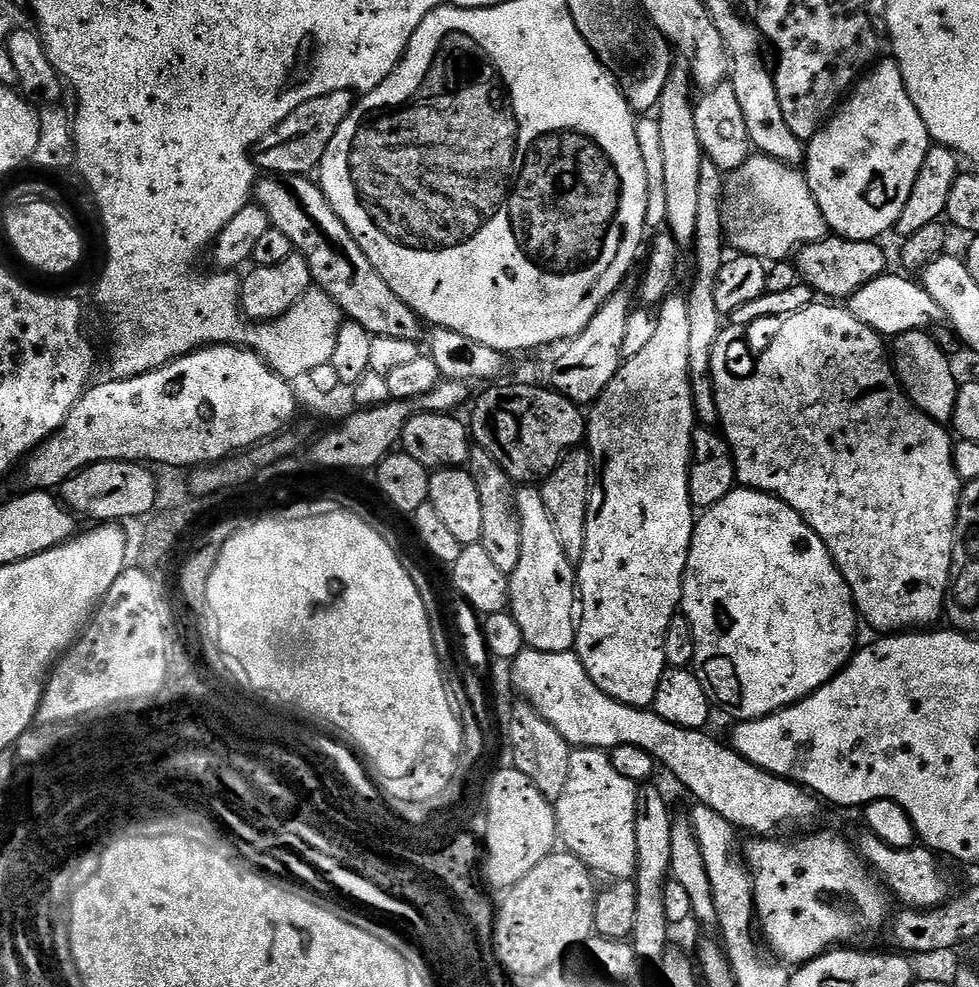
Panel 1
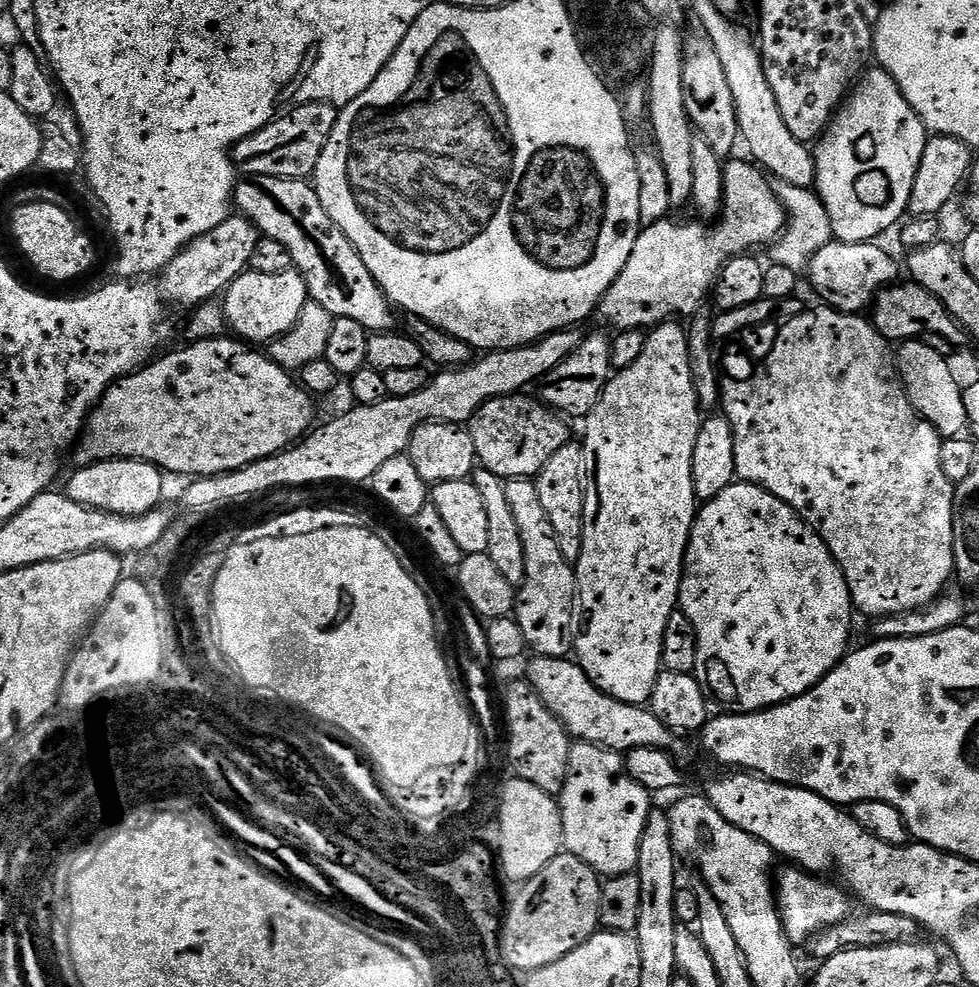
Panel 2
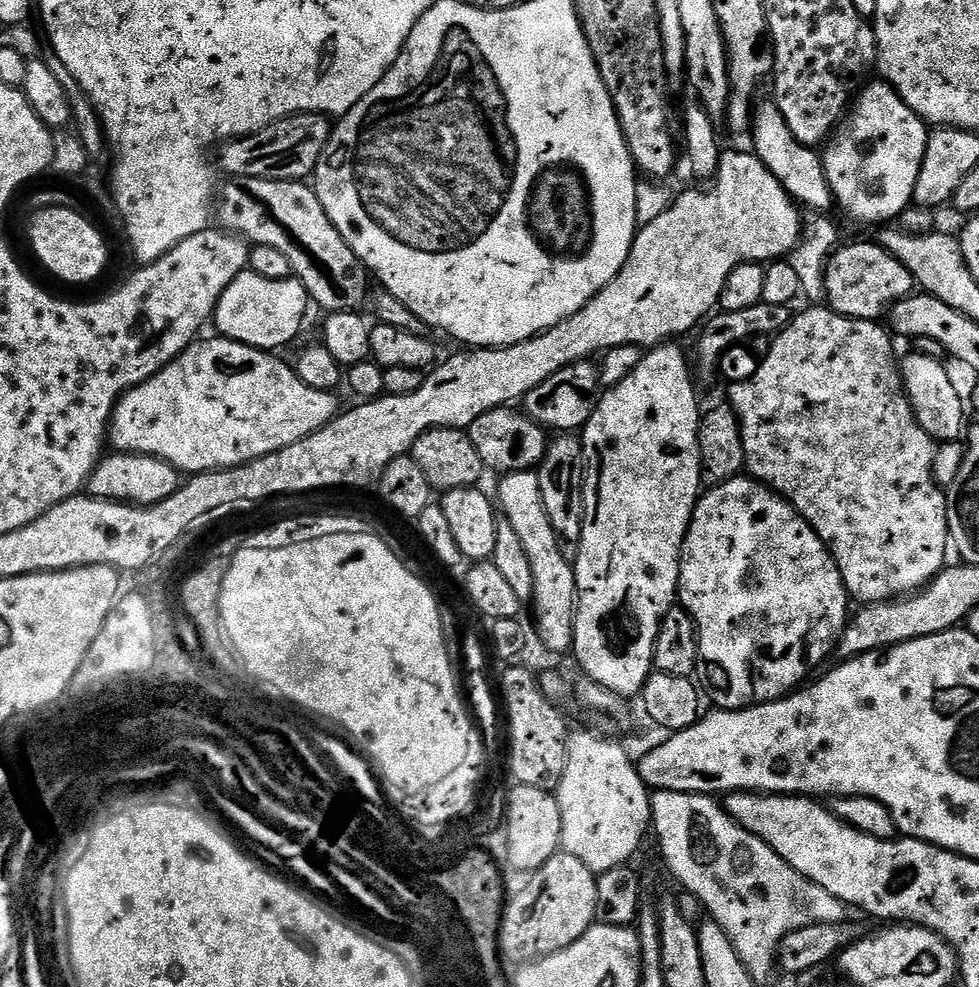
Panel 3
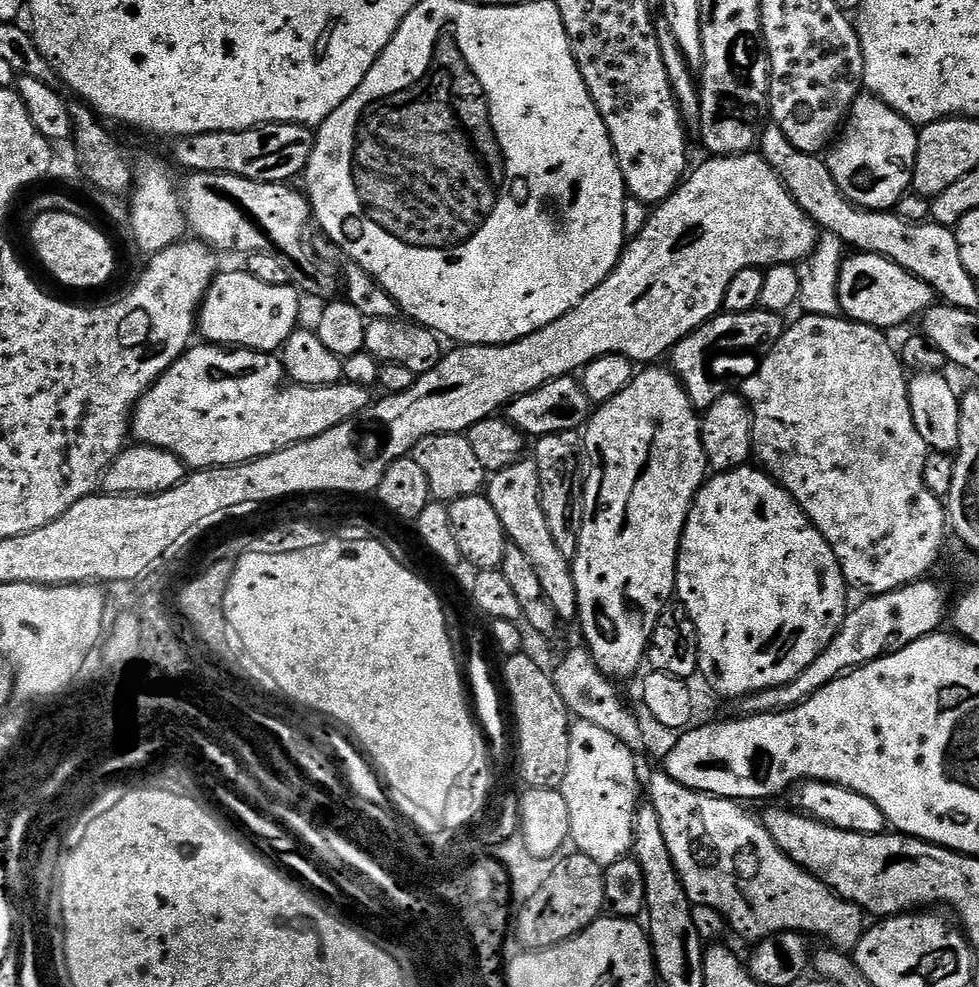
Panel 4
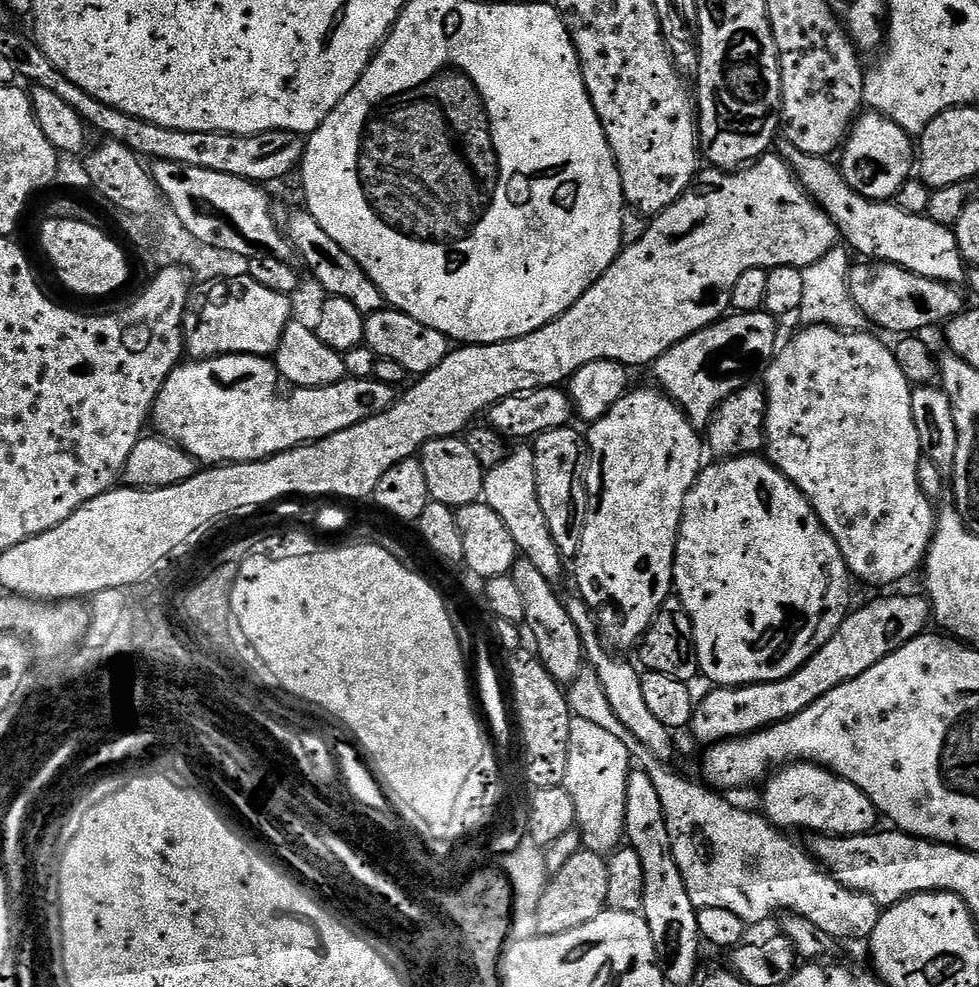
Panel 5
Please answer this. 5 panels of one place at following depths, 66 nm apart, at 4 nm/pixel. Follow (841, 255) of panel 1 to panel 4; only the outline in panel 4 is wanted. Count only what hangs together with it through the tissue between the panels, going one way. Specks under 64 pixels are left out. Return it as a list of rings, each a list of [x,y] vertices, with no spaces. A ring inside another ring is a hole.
[[[869,252],[845,255],[838,274],[838,298],[840,311],[847,319],[881,330],[896,328],[915,316],[916,319],[923,317],[938,300],[925,280],[902,270],[902,266],[890,262],[890,258]]]

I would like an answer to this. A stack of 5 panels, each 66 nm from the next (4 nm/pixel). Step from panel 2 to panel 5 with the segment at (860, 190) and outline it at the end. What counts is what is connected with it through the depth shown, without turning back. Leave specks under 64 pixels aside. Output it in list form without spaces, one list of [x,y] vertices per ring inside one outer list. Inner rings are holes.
[[[871,110],[865,111],[853,123],[841,154],[840,169],[846,182],[871,200],[893,199],[905,182],[911,179],[916,160],[913,137],[888,116]]]

